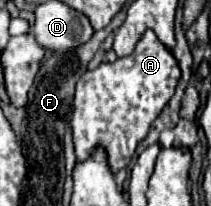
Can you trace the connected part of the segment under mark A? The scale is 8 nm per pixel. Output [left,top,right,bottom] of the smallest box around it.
[71,29,181,173]

